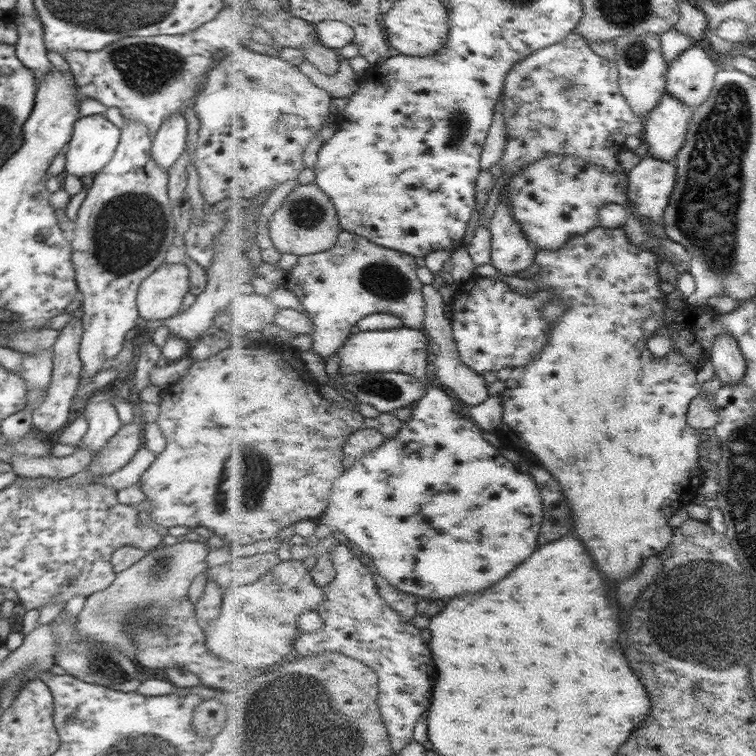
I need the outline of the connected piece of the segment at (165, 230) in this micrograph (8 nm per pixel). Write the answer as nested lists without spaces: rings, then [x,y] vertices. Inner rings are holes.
[[[124,118],[124,126],[120,130],[120,140],[114,157],[94,176],[92,188],[88,190],[86,200],[79,208],[76,228],[70,234],[72,265],[76,269],[75,281],[82,299],[83,312],[83,333],[79,348],[82,360],[80,388],[82,382],[86,384],[84,380],[94,378],[104,369],[108,360],[117,356],[129,332],[138,328],[136,320],[139,312],[136,300],[140,283],[164,263],[166,251],[175,238],[177,220],[173,217],[172,203],[167,194],[169,176],[154,163],[151,156],[153,137],[144,124],[130,118]]]

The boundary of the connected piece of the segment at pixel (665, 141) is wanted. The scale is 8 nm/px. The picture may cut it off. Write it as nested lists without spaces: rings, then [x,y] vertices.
[[[666,92],[658,108],[646,118],[645,140],[651,157],[675,164],[688,138],[694,108]]]

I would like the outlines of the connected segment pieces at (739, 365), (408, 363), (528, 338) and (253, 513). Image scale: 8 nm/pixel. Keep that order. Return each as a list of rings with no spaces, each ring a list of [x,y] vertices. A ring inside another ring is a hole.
[[[722,332],[718,338],[714,338],[710,355],[715,374],[722,384],[738,384],[742,380],[746,372],[746,361],[734,336]]]
[[[394,328],[394,330],[360,331],[353,334],[350,340],[338,352],[342,356],[342,374],[358,372],[405,372],[412,374],[432,386],[428,378],[428,333],[422,329]]]
[[[474,276],[471,280],[459,286],[456,295],[456,302],[450,305],[452,326],[456,334],[456,342],[460,348],[462,362],[474,368],[480,374],[490,374],[490,372],[499,373],[506,366],[518,368],[518,366],[528,366],[530,362],[538,360],[544,348],[550,342],[552,334],[552,324],[544,318],[544,308],[546,304],[556,304],[556,290],[552,287],[546,287],[540,284],[536,294],[522,294],[514,290],[506,280],[499,280],[494,277]]]
[[[231,337],[217,346],[205,348],[192,356],[188,373],[182,376],[178,382],[164,386],[161,392],[160,414],[156,423],[166,438],[166,447],[156,456],[154,462],[139,479],[141,491],[144,492],[145,500],[150,504],[149,512],[145,517],[154,524],[168,528],[171,526],[195,528],[197,532],[208,534],[214,541],[236,550],[242,548],[247,552],[272,546],[281,536],[281,532],[296,522],[321,519],[330,508],[330,496],[332,496],[337,480],[347,470],[344,466],[344,458],[347,455],[345,453],[346,445],[349,444],[350,438],[355,432],[366,428],[366,418],[359,410],[360,400],[352,397],[350,398],[352,402],[348,402],[348,406],[344,402],[327,400],[326,396],[320,392],[319,383],[308,376],[310,374],[292,346],[261,338],[247,340]]]

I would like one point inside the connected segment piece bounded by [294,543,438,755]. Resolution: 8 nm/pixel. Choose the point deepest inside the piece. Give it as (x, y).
(359, 622)

